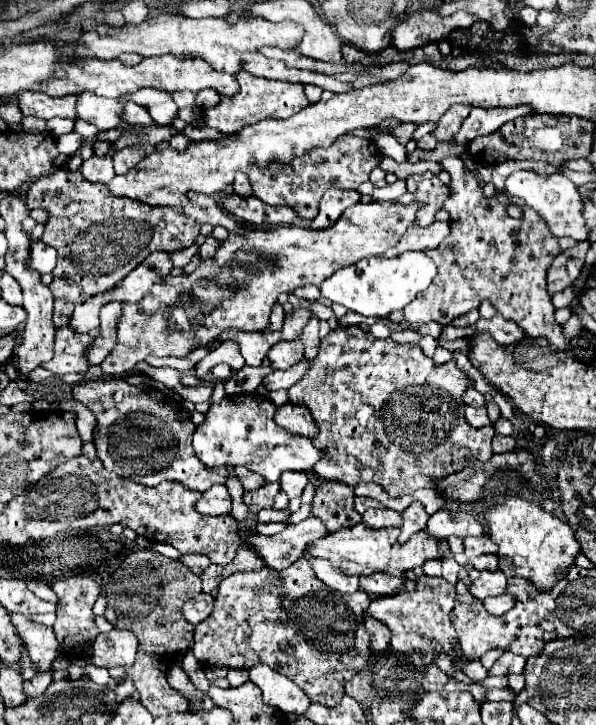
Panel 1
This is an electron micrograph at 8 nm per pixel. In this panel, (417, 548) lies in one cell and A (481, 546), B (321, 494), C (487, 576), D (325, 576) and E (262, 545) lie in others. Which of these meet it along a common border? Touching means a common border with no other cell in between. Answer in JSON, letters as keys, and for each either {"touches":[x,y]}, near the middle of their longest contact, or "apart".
{"A":"apart","B":{"touches":[344,526]},"C":"apart","D":{"touches":[334,567]},"E":{"touches":[313,542]}}

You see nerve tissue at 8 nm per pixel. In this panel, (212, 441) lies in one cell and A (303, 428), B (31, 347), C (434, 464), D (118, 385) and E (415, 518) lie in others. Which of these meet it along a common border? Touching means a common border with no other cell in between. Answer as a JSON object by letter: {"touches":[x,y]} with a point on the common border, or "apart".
{"A":{"touches":[286,429]},"B":"apart","C":{"touches":[319,449]},"D":{"touches":[198,457]},"E":"apart"}

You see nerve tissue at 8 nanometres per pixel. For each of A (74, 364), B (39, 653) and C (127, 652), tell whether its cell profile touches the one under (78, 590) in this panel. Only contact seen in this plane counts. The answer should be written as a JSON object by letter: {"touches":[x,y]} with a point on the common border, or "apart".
{"A":"apart","B":{"touches":[57,639]},"C":{"touches":[91,642]}}

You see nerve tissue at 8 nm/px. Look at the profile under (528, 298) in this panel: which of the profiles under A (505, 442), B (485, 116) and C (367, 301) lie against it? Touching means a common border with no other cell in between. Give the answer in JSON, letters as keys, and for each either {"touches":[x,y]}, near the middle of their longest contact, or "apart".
{"A":"apart","B":{"touches":[451,155]},"C":{"touches":[430,282]}}

